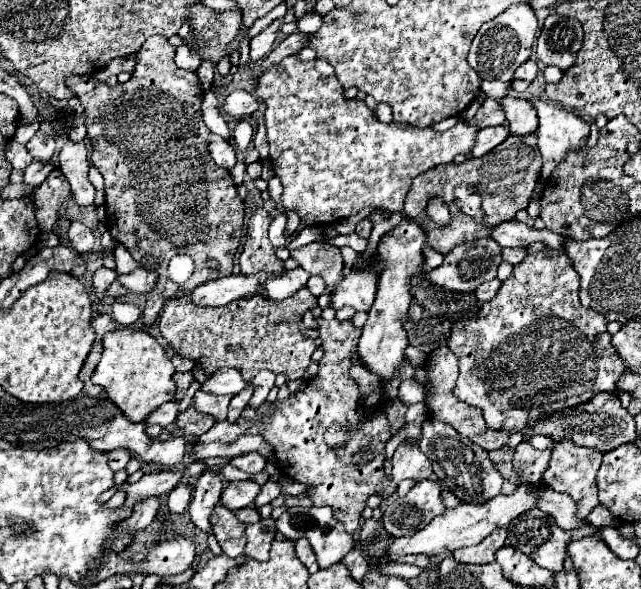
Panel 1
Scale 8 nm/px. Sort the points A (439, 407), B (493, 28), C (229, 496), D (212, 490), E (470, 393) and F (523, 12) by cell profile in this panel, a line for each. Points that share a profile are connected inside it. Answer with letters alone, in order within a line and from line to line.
A
B F
C
D
E

